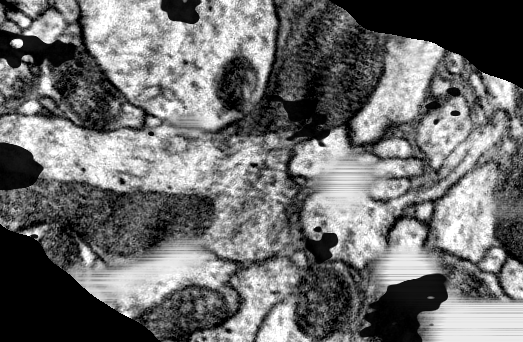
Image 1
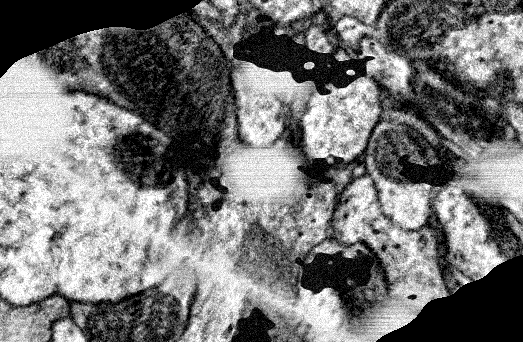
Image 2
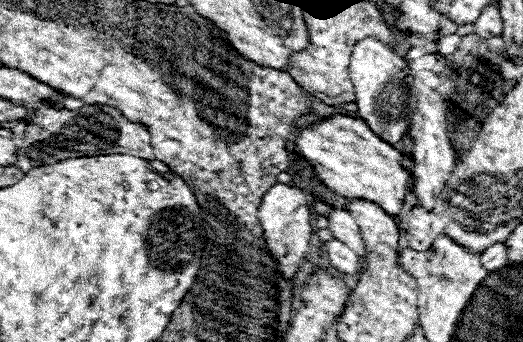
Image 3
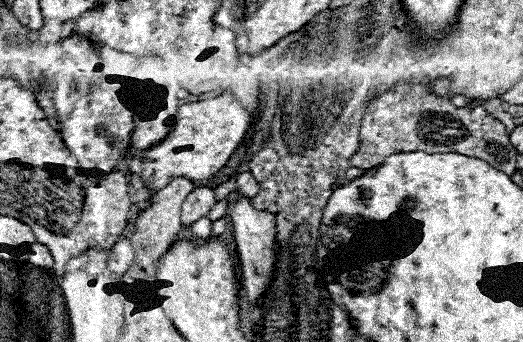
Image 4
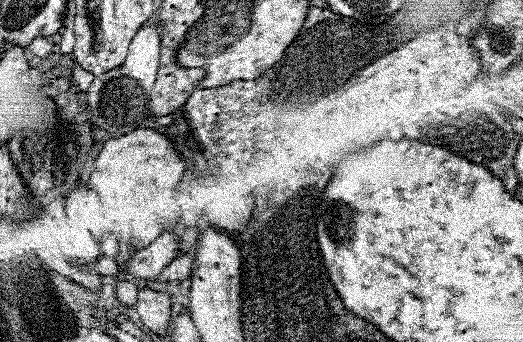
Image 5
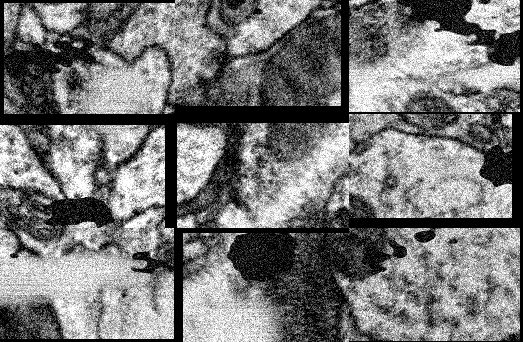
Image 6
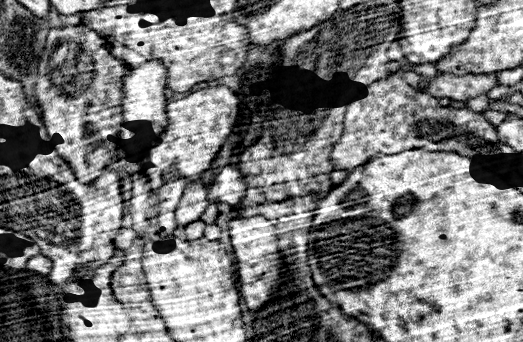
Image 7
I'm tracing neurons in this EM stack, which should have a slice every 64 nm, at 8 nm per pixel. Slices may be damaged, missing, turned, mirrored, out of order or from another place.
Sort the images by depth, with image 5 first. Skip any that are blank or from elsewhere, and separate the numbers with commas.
5, 1, 2, 3, 6, 4, 7

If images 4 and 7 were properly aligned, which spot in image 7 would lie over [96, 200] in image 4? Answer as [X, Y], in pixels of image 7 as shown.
[93, 213]

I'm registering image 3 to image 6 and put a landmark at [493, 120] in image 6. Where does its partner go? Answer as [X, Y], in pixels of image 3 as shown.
[24, 142]

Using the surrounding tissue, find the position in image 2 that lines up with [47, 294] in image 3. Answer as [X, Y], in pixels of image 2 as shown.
[24, 197]

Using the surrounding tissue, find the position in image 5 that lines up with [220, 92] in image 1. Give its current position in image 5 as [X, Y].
[353, 207]

